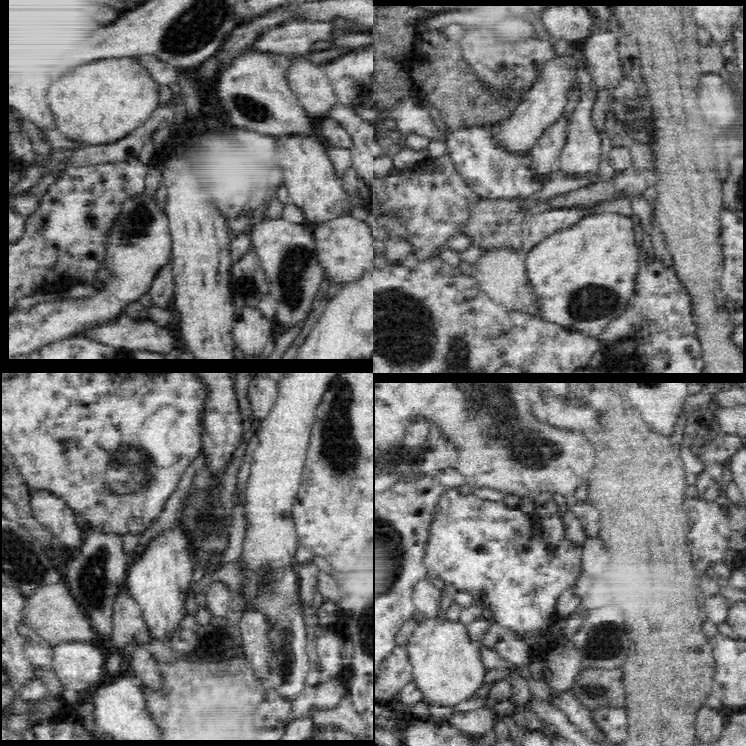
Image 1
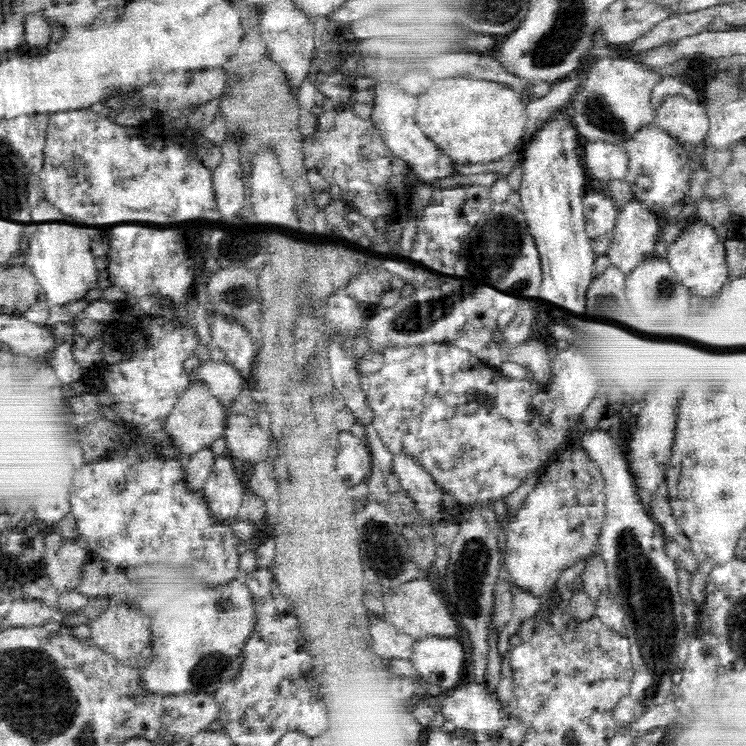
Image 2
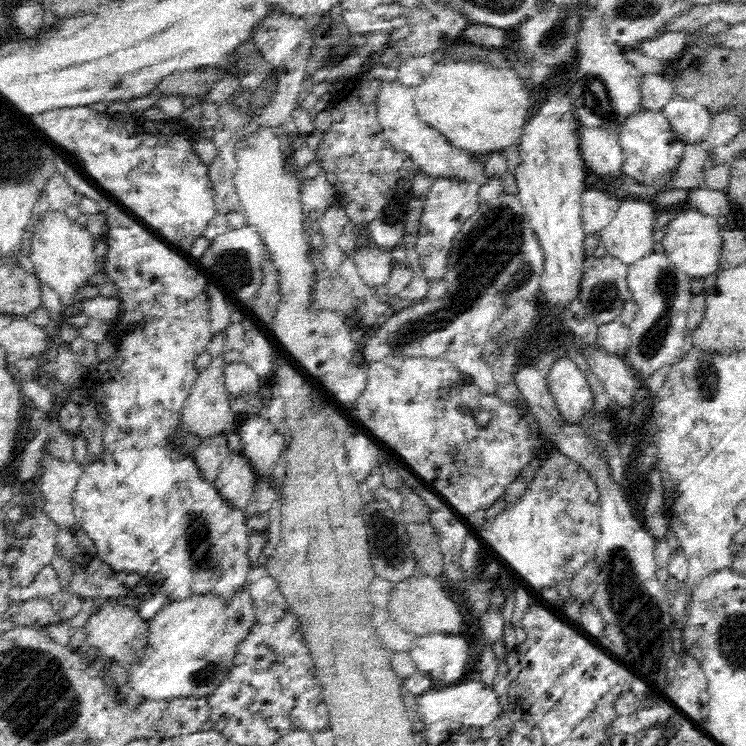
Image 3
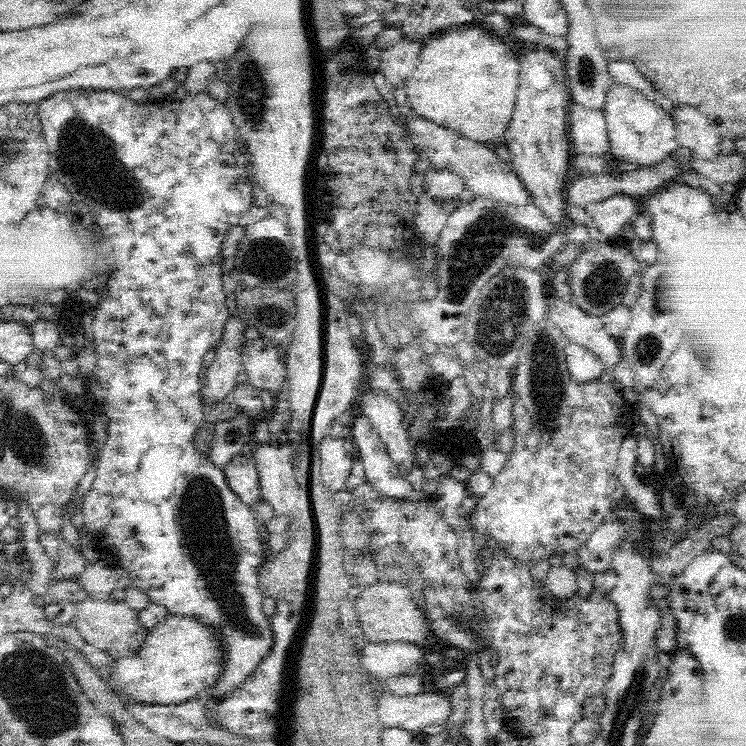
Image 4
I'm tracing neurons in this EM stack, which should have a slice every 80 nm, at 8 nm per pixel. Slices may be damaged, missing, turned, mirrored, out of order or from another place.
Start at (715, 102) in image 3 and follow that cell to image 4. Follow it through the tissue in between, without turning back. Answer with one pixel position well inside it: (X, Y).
(704, 64)

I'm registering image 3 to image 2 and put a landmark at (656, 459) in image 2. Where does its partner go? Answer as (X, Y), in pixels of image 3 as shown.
(648, 476)

